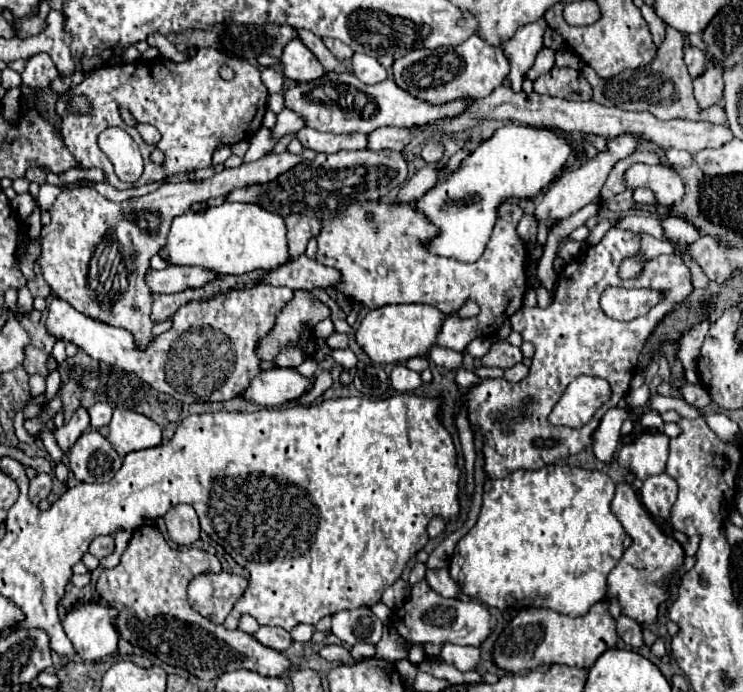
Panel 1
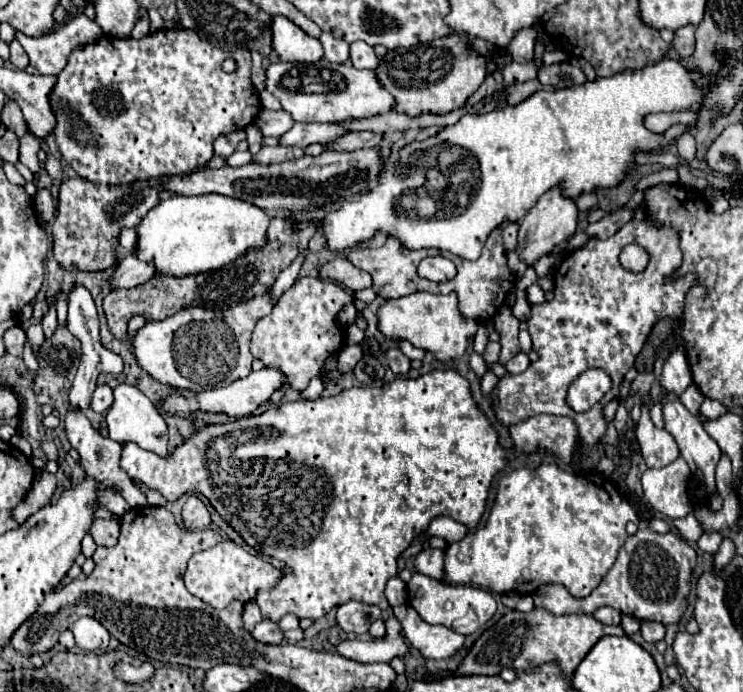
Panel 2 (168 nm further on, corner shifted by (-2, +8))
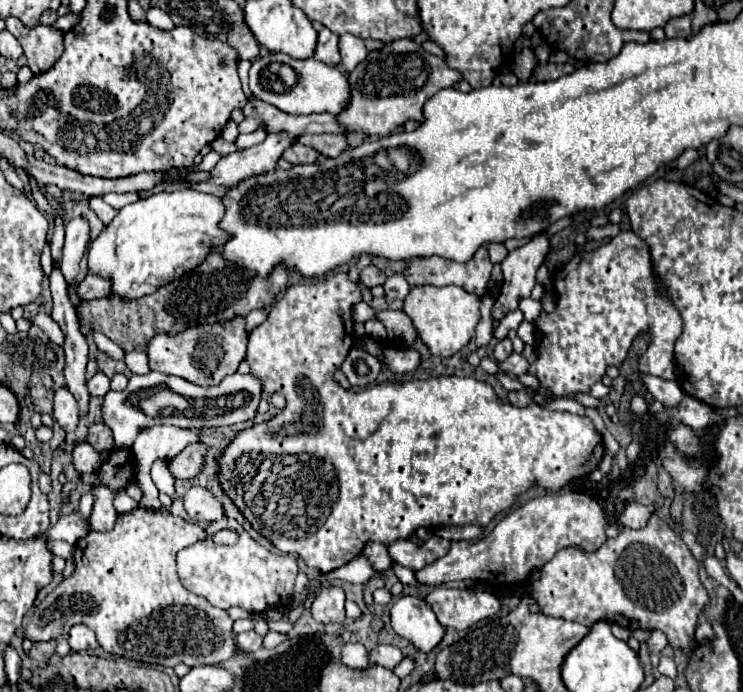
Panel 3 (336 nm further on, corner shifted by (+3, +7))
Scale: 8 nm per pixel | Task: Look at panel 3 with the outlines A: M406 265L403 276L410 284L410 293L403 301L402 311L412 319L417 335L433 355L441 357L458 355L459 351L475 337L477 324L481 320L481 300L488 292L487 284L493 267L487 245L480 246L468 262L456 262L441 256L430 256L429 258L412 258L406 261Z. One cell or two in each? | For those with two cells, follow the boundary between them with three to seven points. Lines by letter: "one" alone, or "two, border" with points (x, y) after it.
A: two, border (410, 287), (422, 284), (437, 286), (455, 284), (481, 297)

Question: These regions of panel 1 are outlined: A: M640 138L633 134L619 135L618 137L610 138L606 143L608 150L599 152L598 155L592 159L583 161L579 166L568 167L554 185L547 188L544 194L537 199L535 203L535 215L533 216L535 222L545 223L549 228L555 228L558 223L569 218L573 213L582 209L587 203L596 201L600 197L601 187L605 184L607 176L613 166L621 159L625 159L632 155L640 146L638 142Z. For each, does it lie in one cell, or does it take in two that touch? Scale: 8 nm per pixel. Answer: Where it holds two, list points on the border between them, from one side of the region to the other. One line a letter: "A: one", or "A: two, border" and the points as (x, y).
A: one

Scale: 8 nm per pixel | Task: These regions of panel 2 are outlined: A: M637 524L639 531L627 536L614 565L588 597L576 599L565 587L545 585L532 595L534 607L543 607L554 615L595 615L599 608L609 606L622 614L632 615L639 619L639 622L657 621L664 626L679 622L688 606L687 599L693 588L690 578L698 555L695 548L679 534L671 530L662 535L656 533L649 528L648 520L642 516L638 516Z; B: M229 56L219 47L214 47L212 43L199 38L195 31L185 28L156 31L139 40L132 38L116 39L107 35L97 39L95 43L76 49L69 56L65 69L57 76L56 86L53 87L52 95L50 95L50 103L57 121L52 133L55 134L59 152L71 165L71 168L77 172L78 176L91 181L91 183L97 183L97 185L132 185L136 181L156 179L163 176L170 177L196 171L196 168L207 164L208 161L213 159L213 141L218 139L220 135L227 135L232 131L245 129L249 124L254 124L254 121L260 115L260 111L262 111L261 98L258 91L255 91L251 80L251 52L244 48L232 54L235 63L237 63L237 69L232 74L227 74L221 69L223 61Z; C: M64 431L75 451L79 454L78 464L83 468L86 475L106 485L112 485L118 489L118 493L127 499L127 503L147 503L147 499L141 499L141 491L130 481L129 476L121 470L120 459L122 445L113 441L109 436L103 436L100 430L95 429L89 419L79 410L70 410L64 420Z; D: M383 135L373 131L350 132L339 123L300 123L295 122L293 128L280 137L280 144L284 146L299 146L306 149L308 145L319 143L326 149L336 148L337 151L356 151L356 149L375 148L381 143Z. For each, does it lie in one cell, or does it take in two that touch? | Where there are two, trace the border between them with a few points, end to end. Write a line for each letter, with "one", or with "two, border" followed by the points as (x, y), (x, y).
A: one
B: one
C: one
D: two, border (350, 132), (337, 141), (325, 147)

